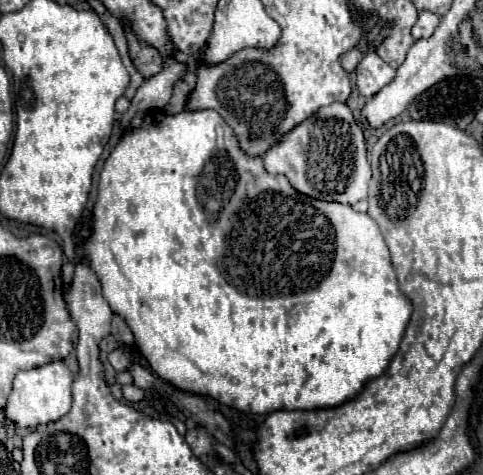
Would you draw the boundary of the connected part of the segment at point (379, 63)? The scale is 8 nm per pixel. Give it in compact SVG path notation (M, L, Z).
M371 52L361 60L355 70L355 76L359 92L365 98L371 98L395 78L395 70L387 62L383 62L375 52Z

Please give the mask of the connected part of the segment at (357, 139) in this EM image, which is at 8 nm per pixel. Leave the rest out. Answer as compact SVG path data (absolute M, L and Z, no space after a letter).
M335 102L307 118L307 122L291 130L279 146L271 148L263 156L263 162L269 174L283 174L289 184L305 196L341 204L355 204L367 198L371 166L367 162L363 130L347 104Z

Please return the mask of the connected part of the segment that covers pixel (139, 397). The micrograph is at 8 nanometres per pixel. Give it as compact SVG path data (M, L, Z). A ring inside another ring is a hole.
M134 384L122 387L122 393L125 400L132 403L139 403L146 399L147 393Z

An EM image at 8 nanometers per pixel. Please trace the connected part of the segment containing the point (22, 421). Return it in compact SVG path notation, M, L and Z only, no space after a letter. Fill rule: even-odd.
M55 360L45 366L19 372L13 380L13 392L5 406L5 414L21 428L35 428L39 424L55 422L61 416L65 416L71 408L71 400L73 400L71 384L73 384L73 374L63 360Z

